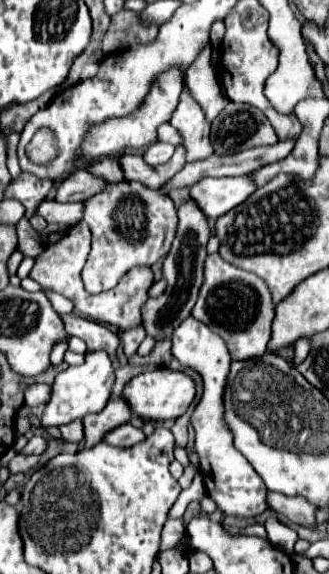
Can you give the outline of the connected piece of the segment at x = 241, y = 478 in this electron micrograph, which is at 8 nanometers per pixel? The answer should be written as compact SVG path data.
M187 317L173 333L171 353L181 365L195 369L203 377L203 397L191 415L191 425L195 429L195 453L199 455L199 469L207 495L219 505L223 515L257 517L265 513L269 509L267 487L247 459L233 447L233 433L223 415L223 391L231 365L225 341L217 337L217 333L213 333L205 323Z

